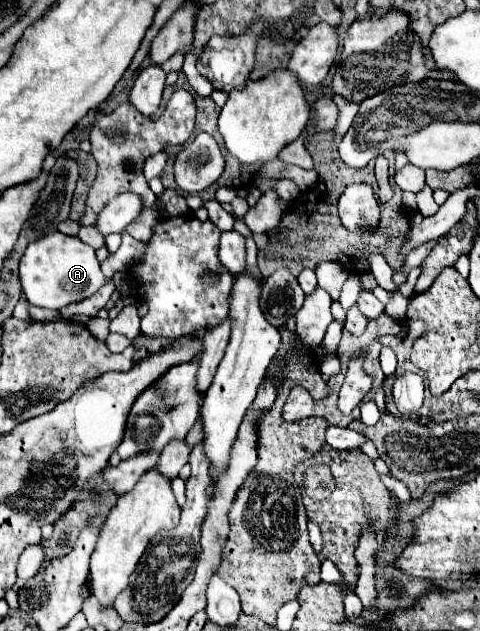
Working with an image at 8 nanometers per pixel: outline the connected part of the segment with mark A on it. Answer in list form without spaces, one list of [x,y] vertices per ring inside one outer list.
[[[56,231],[40,237],[38,241],[32,241],[26,247],[20,261],[20,281],[30,305],[58,311],[68,303],[92,297],[108,279],[104,277],[96,253],[90,245],[82,243],[78,237],[68,237]]]

